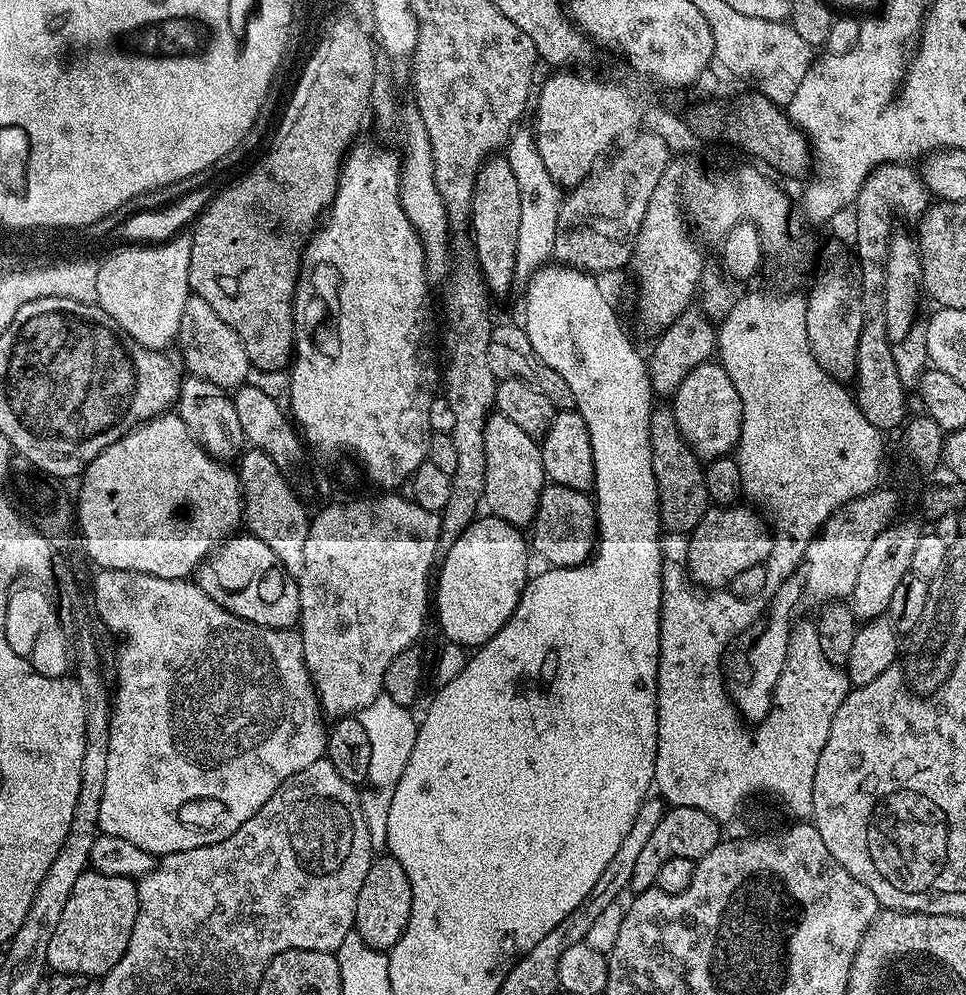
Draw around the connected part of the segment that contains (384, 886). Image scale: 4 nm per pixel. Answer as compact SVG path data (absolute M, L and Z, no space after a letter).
M390 854L380 855L373 859L366 882L362 882L362 890L358 890L354 931L362 938L362 942L366 942L366 946L387 953L402 938L410 922L412 891L410 878L406 878L406 870L402 870L402 862Z

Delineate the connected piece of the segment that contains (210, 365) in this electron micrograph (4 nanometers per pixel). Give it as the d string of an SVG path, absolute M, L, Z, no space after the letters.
M194 294L189 295L186 310L182 310L179 344L178 355L191 375L208 379L227 390L235 390L245 383L250 365L242 338L238 338L222 318L218 318L218 313L203 298Z

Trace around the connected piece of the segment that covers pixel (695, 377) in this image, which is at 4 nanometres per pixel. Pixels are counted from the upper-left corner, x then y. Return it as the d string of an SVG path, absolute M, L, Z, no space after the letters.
M709 362L694 366L694 370L686 374L682 386L678 386L676 395L671 397L670 407L678 422L682 438L695 450L701 461L719 460L721 456L729 455L739 445L742 402L723 364Z

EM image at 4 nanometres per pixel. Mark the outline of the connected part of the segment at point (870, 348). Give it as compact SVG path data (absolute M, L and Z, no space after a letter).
M868 314L864 317L864 325L858 342L855 384L854 399L862 410L862 414L866 414L866 422L870 422L870 426L879 428L881 433L888 434L891 428L898 427L897 429L899 429L905 423L906 417L909 415L908 400L904 397L907 396L906 390L898 378L898 370L894 366L894 358L890 354L890 342L886 338L883 315Z

